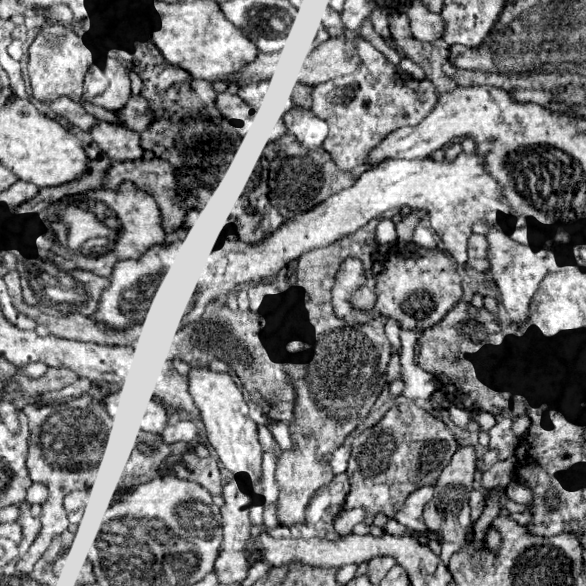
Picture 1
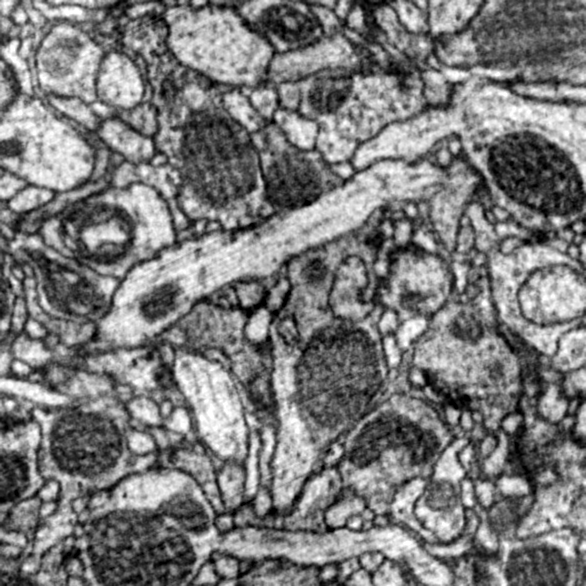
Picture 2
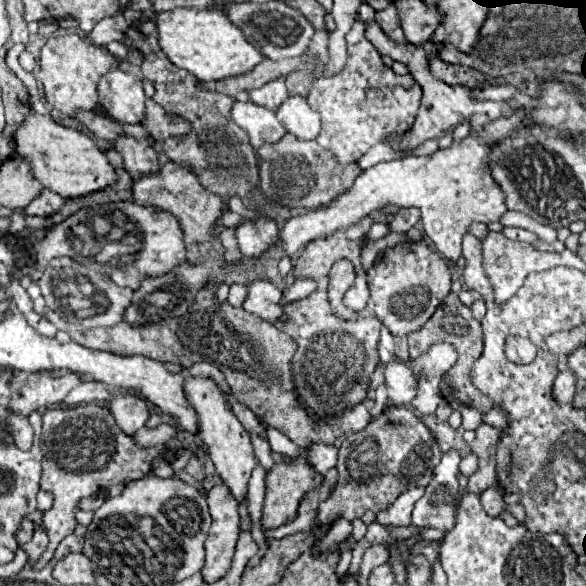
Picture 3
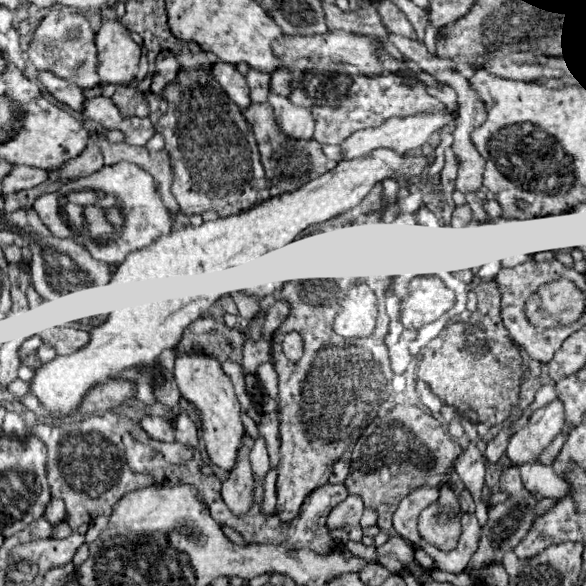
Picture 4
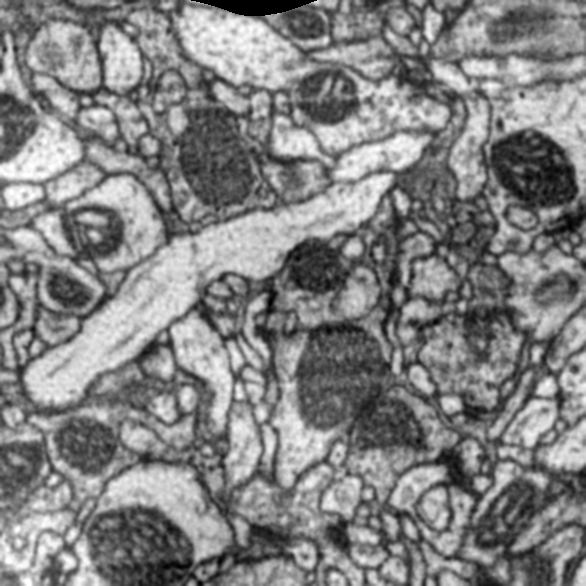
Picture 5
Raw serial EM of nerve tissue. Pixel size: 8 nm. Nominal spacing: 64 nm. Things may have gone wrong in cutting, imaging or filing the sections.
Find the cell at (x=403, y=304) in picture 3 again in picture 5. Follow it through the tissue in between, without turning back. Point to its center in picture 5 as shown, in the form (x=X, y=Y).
(x=431, y=278)

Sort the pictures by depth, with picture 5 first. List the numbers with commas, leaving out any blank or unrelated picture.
5, 4, 2, 1, 3

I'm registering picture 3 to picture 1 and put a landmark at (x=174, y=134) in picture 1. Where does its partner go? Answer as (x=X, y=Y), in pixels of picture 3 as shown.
(x=186, y=139)

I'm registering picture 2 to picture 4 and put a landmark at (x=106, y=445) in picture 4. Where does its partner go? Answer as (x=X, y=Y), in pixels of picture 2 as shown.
(x=103, y=427)

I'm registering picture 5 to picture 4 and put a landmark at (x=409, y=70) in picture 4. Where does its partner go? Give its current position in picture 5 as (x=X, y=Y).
(x=410, y=73)

